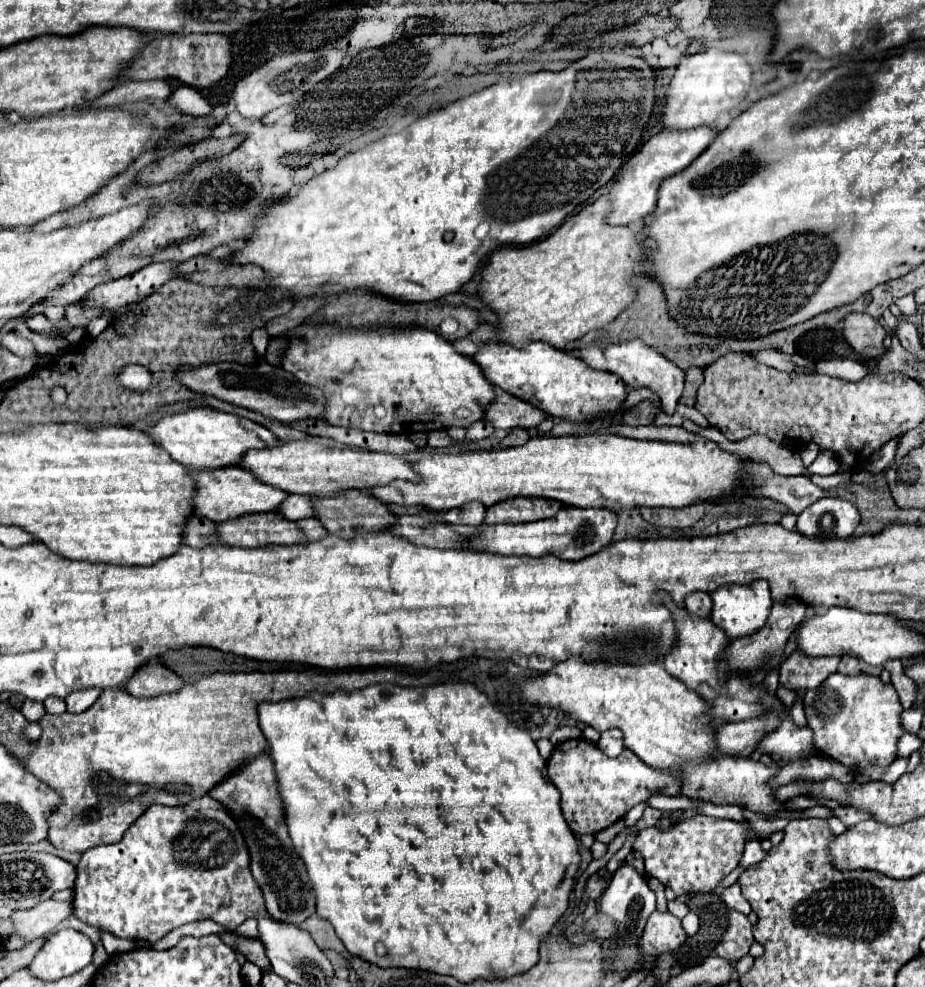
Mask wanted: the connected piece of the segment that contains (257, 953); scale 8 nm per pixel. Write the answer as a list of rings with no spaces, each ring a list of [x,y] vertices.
[[[237,938],[237,950],[241,954],[245,954],[245,958],[249,962],[253,962],[255,966],[259,966],[261,970],[271,970],[271,964],[267,964],[267,954],[263,952],[263,944],[259,944],[259,940],[251,940],[251,938]]]

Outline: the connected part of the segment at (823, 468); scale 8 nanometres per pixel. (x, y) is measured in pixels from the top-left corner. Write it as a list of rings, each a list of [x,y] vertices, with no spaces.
[[[829,450],[819,452],[815,462],[809,466],[809,472],[819,474],[819,476],[827,476],[827,474],[833,474],[837,470],[839,470],[839,458]]]

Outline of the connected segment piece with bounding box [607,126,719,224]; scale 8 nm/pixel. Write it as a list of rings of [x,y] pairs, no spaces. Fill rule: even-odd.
[[[693,128],[693,130],[667,130],[651,136],[641,150],[637,150],[625,164],[619,168],[617,176],[613,178],[613,184],[609,188],[609,200],[611,200],[611,212],[607,214],[607,224],[631,224],[643,220],[647,214],[655,210],[657,204],[657,192],[663,178],[673,176],[687,168],[719,134],[715,128]]]

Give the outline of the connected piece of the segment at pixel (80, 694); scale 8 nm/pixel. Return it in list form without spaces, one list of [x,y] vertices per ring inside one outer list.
[[[85,688],[85,690],[77,690],[69,694],[65,698],[67,712],[85,712],[99,698],[99,694],[101,694],[99,688]]]

